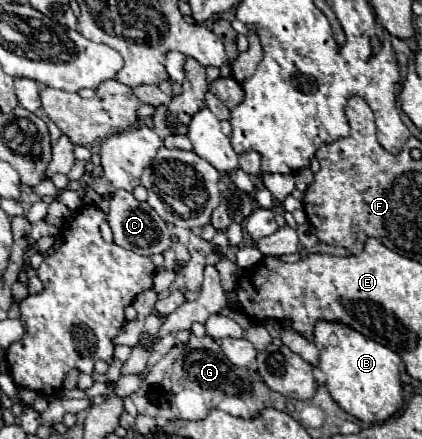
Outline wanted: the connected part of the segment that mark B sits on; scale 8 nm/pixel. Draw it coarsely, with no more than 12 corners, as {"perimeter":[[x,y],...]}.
{"perimeter":[[316,321],[326,387],[346,413],[402,409],[398,353],[338,321]]}

